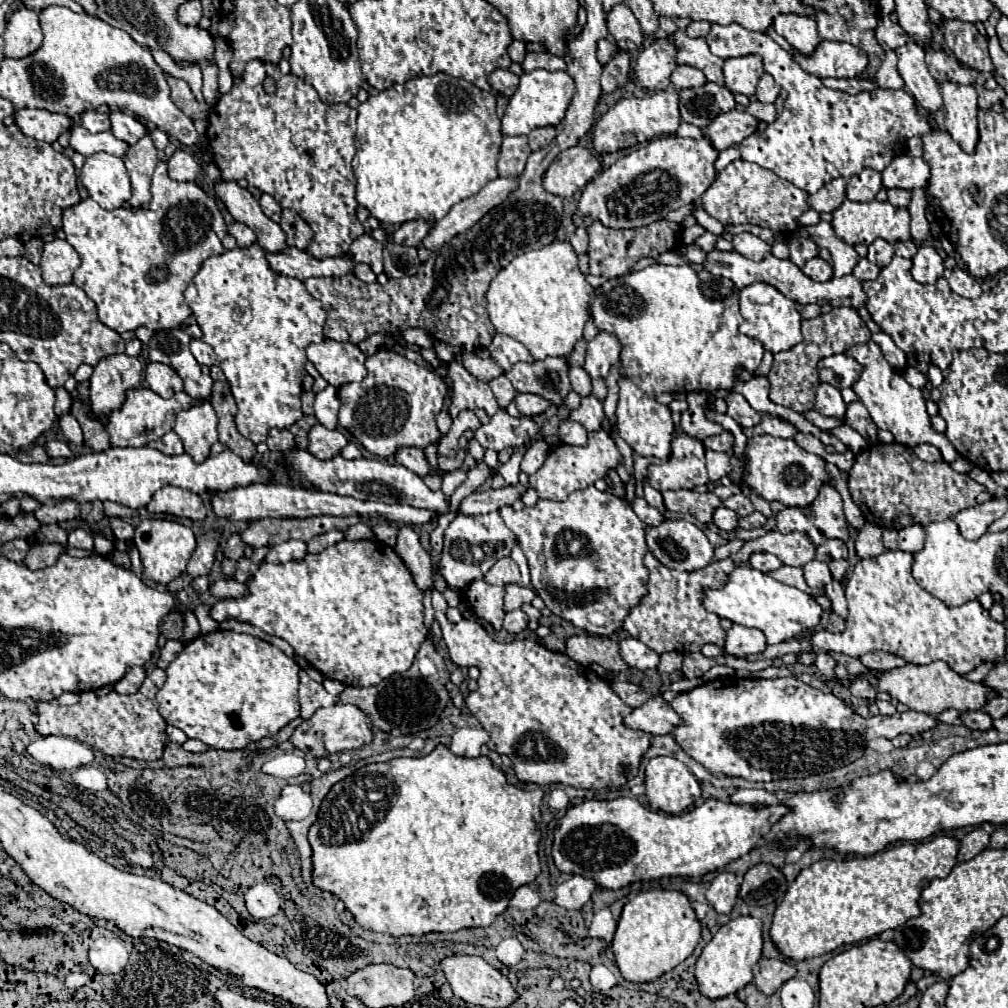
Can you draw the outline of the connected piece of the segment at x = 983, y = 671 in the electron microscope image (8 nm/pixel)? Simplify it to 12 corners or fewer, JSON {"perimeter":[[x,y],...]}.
{"perimeter":[[981,663],[977,669],[969,671],[969,681],[983,681],[993,663]]}

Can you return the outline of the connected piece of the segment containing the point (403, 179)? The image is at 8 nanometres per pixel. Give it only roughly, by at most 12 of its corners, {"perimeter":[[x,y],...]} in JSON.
{"perimeter":[[445,73],[357,111],[355,199],[439,221],[497,179],[495,95]]}

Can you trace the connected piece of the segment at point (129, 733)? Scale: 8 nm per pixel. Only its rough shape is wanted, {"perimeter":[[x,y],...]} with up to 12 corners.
{"perimeter":[[155,667],[137,693],[35,703],[41,735],[155,761],[167,743]]}

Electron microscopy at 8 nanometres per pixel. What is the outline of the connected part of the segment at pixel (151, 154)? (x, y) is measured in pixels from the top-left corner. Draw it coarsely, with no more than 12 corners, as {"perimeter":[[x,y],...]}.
{"perimeter":[[149,133],[125,155],[133,187],[129,205],[151,199],[157,161]]}

